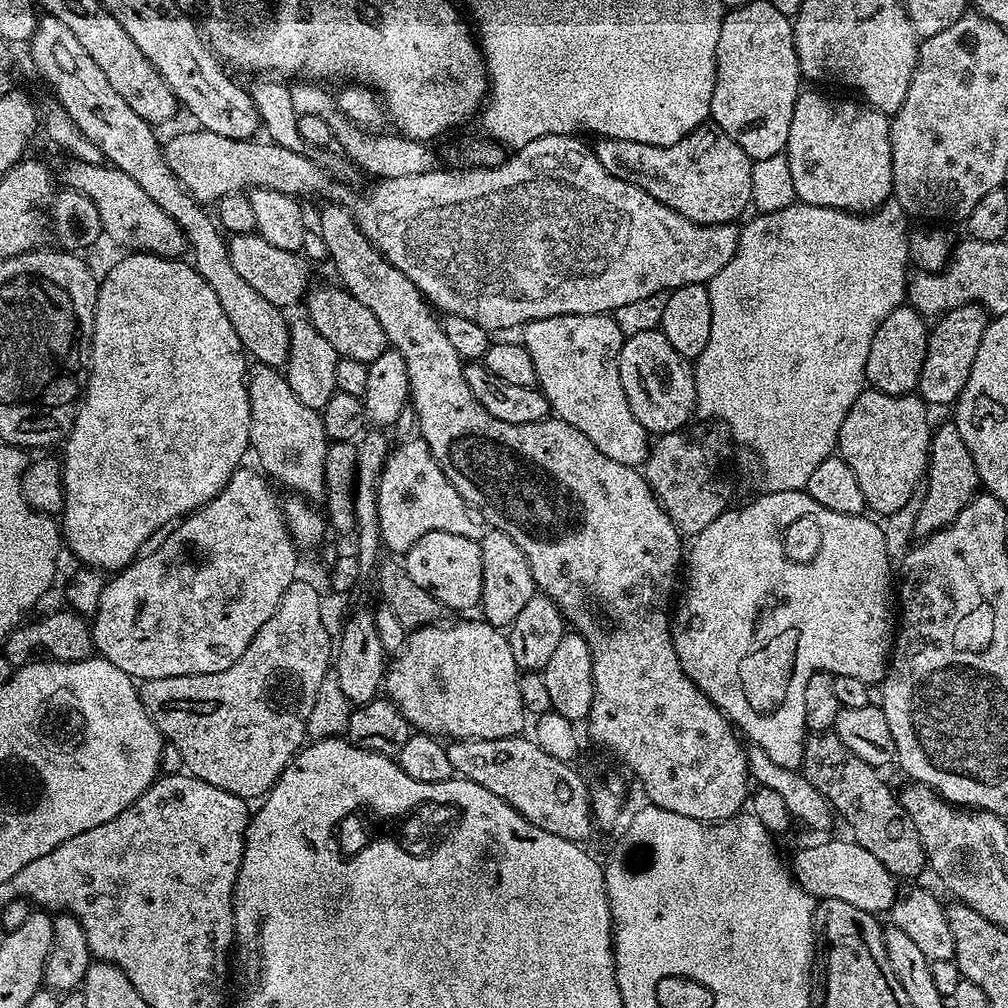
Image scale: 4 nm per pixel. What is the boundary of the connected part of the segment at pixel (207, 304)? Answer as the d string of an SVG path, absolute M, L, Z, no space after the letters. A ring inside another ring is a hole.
M133 251L131 254L124 254L124 257L99 281L98 302L94 310L92 355L90 367L86 372L86 387L83 389L72 428L62 444L64 504L58 523L62 529L63 543L80 559L79 563L89 568L99 568L105 574L115 574L121 568L127 568L141 555L145 547L143 544L159 528L167 529L173 522L213 500L228 485L228 480L237 468L241 467L243 460L240 459L243 458L244 451L247 453L250 448L249 361L246 359L244 347L238 342L238 334L234 334L234 326L230 326L230 318L226 318L226 310L222 310L222 302L218 302L218 294L210 290L210 282L206 282L206 278L202 278L202 274L198 274L191 263L183 264L184 262L180 258Z

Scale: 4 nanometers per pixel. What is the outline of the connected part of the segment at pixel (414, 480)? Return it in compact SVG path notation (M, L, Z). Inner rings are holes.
M419 438L408 440L405 444L398 445L397 448L395 445L389 451L377 486L377 504L380 543L385 549L388 547L390 551L397 552L397 554L409 552L414 542L418 542L418 538L431 532L462 534L462 538L470 538L479 542L490 530L487 518L473 504L467 504L462 494L458 494L458 490L454 490L450 478L446 478L442 466L428 449L427 442Z

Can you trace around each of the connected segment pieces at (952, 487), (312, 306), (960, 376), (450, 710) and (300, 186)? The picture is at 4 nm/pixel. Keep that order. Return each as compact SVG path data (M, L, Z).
M948 422L933 431L926 479L926 502L922 505L918 523L914 526L917 537L920 538L933 536L938 530L954 522L954 518L958 518L960 511L975 498L981 487L974 458L970 458L970 450L966 450L966 442L962 442L962 434L958 434L955 423Z
M343 286L335 287L320 288L317 292L315 289L307 297L306 319L314 326L314 330L318 330L318 334L322 334L322 338L326 338L326 342L330 342L330 346L334 346L340 357L354 358L369 365L374 358L378 358L378 354L382 354L389 347L388 335L382 330L378 318L374 318L374 314L370 314L370 310L362 306L362 302L355 300Z
M963 304L944 313L931 325L918 389L918 395L925 404L955 405L966 386L966 378L970 378L970 366L974 366L974 357L978 355L978 346L982 346L989 319L989 313L980 305Z
M477 618L477 620L460 620L453 628L444 627L440 624L428 624L424 628L417 628L407 633L404 641L404 649L393 659L396 660L393 664L391 661L387 665L384 674L382 688L386 693L387 699L391 700L399 708L400 713L407 718L409 724L412 725L416 732L426 732L429 736L435 736L437 738L449 736L447 739L452 742L457 740L493 740L494 738L506 738L507 736L523 733L525 731L524 719L526 719L526 713L524 703L520 697L521 673L518 671L514 662L514 654L510 654L510 642L507 635L483 618Z
M195 131L178 133L169 144L167 141L163 145L163 149L166 162L170 170L174 170L178 182L182 182L182 186L186 186L188 193L199 200L201 205L208 206L208 203L219 202L230 194L243 193L253 188L278 190L297 198L316 196L328 188L329 173L311 155L286 150L286 146L271 142L259 144L256 138L235 140L222 138L222 134Z

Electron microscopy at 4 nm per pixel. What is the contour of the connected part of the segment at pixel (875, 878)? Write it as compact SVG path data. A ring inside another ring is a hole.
M851 838L828 840L825 844L802 849L790 860L790 871L814 898L838 898L838 902L850 902L850 906L858 906L858 910L873 914L887 913L898 899L897 877L892 876L890 870L886 870L886 866L882 866L882 862L870 854L870 850Z

